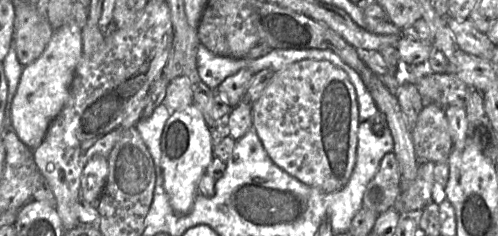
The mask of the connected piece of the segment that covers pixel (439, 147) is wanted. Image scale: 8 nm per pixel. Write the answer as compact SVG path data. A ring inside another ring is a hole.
M425 102L412 130L416 157L420 163L448 162L454 143L444 108L435 102Z

